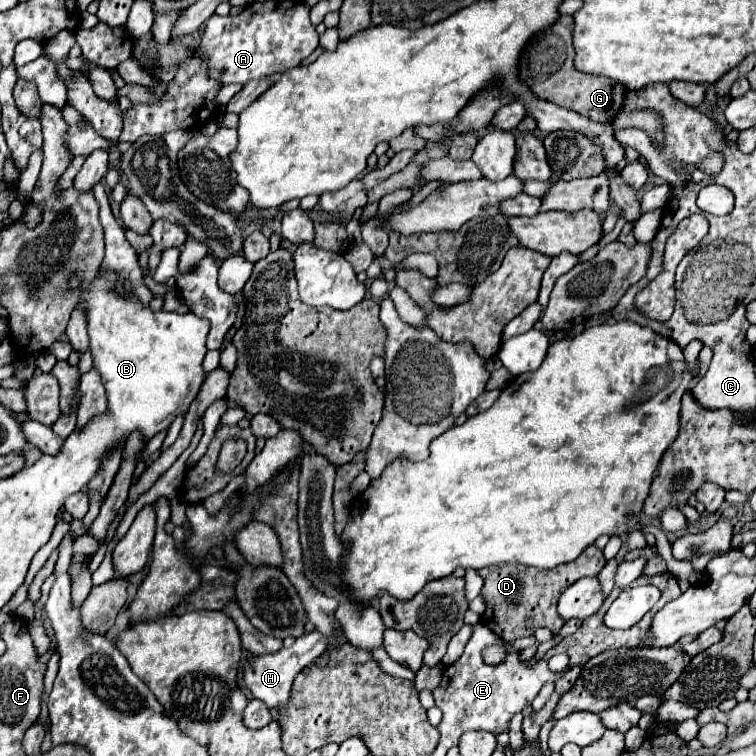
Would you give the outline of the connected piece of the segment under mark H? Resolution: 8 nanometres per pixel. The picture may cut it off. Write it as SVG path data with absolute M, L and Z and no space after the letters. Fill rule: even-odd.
M317 630L303 634L293 642L293 646L283 648L281 652L275 652L275 654L257 656L253 662L247 662L243 668L245 684L255 698L263 700L271 710L279 710L291 702L291 686L295 676L323 652L325 652L325 636L321 636Z

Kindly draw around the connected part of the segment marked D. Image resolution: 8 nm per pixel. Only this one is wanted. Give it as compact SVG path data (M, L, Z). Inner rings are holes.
M589 546L581 552L581 556L569 564L559 566L557 570L537 570L523 564L497 564L477 570L477 574L485 580L481 598L487 604L487 610L481 616L481 622L501 636L505 642L513 642L523 636L535 634L537 628L549 628L553 634L561 630L565 624L557 616L557 600L565 588L585 576L595 576L605 566L603 552L595 546Z

